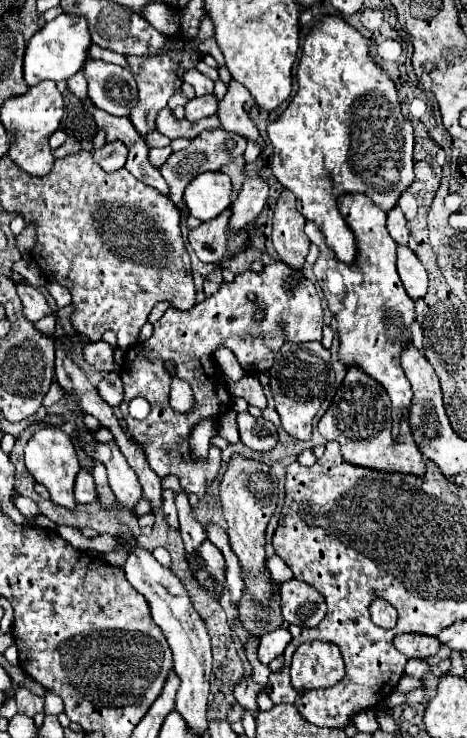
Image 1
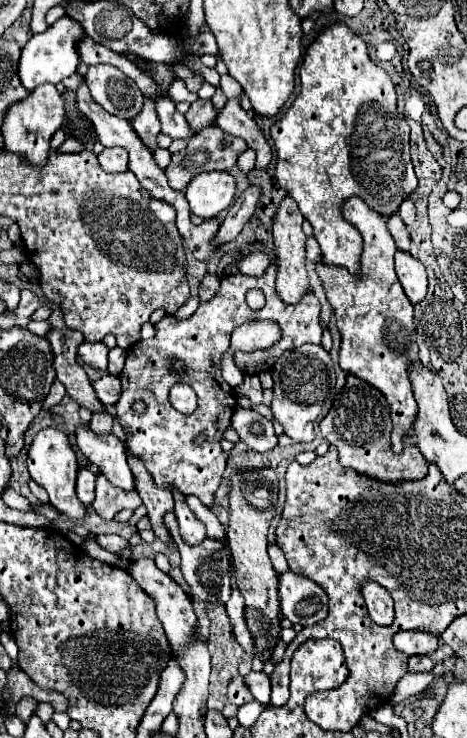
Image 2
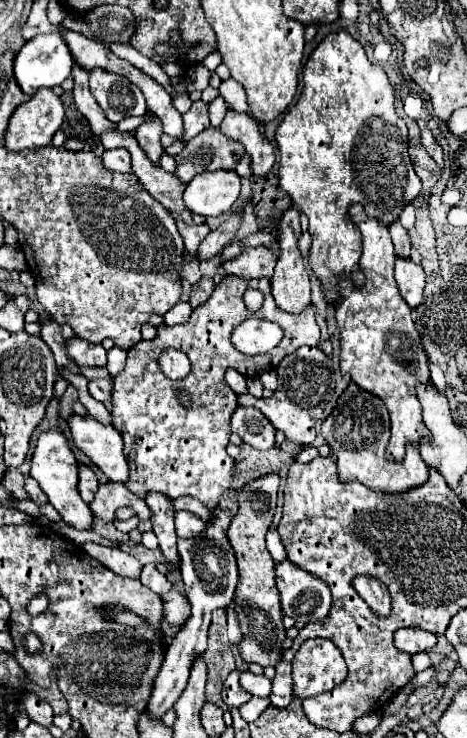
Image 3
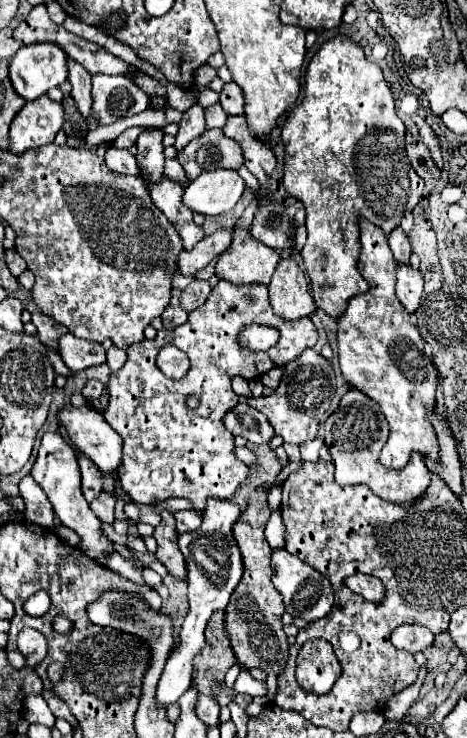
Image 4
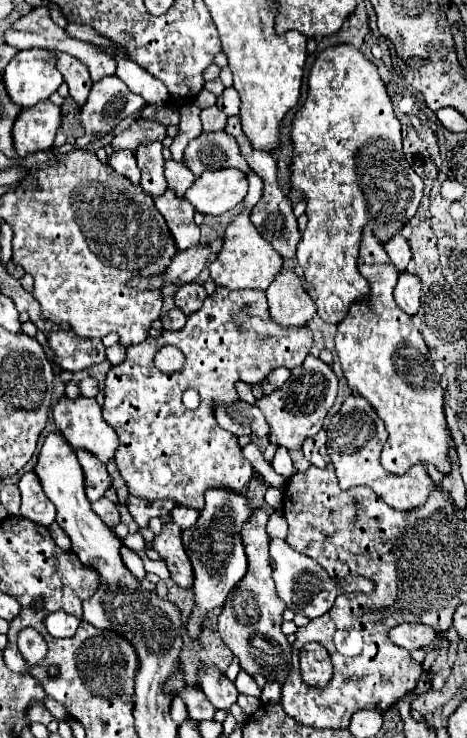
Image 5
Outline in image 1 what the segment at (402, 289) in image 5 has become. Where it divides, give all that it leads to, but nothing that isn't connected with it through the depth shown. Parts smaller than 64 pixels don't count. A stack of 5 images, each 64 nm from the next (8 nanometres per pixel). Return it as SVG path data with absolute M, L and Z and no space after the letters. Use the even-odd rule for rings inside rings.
M398 246L398 260L396 268L400 274L400 280L412 300L424 298L428 288L428 274L422 266L422 262L416 258L416 254L408 246Z

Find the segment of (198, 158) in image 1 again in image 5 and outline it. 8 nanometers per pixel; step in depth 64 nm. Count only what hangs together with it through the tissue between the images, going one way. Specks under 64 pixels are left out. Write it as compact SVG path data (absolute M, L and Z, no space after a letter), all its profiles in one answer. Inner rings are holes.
M202 132L198 138L194 138L184 152L184 164L194 172L196 178L204 170L218 170L230 166L242 172L252 172L242 158L236 140L226 132Z

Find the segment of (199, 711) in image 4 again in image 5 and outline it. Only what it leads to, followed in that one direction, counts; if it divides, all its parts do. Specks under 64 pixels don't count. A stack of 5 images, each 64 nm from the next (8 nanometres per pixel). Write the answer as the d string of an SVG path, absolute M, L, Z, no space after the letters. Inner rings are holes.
M184 686L178 696L184 700L186 708L188 708L188 716L194 720L212 720L216 708L206 700L206 696L202 694L200 688L196 686Z

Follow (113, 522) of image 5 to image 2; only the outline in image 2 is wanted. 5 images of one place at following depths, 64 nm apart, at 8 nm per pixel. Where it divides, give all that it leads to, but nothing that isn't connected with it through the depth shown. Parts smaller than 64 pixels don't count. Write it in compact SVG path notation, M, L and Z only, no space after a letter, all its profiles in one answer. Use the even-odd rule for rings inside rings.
M98 474L96 480L96 498L92 502L92 508L106 520L112 520L114 514L122 508L130 508L136 510L138 506L142 506L142 500L138 496L138 492L126 492L114 484L110 484L106 480L106 476Z

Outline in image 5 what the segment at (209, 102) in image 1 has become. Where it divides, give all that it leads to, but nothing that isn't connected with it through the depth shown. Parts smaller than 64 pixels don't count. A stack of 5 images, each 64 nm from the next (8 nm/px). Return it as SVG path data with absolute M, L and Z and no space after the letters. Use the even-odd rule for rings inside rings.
M184 104L180 108L180 132L174 138L172 146L170 146L170 154L172 160L176 162L184 162L184 148L188 146L188 142L196 136L202 134L202 124L200 124L200 108L196 104Z

